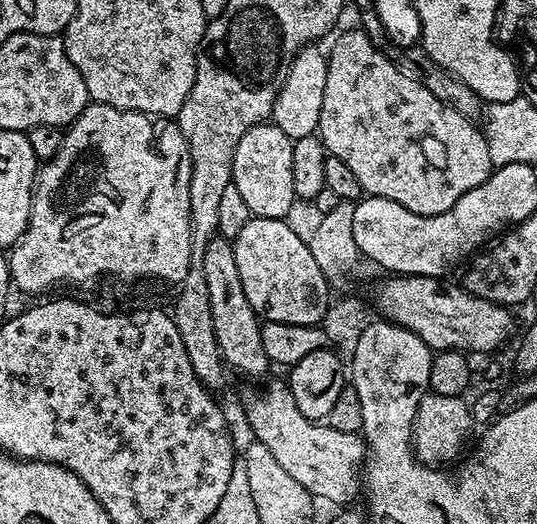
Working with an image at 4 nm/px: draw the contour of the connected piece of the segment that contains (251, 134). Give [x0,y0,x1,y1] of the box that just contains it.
[232,122,296,219]

